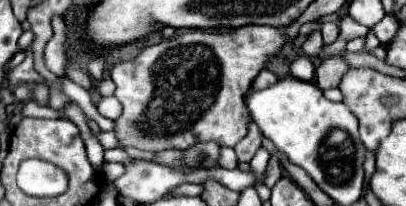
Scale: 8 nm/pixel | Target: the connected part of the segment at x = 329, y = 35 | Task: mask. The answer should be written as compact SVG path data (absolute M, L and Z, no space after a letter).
M324 22L324 24L322 24L322 38L324 38L324 44L334 42L334 40L338 38L338 34L340 34L338 24L334 24L334 22Z

